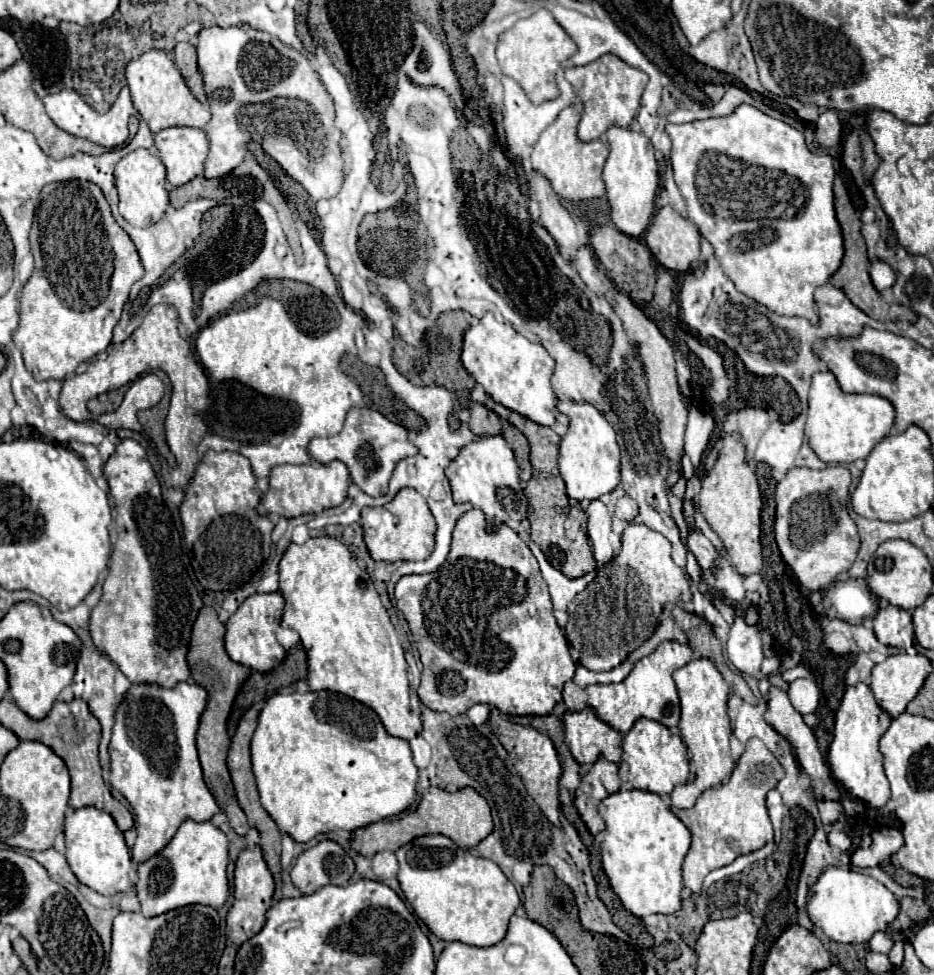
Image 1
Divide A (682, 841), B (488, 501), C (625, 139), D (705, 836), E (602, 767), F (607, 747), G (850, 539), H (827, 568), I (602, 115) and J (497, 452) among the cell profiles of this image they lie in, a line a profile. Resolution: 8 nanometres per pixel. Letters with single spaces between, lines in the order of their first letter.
A
B J
C
D
E
F
G H
I

